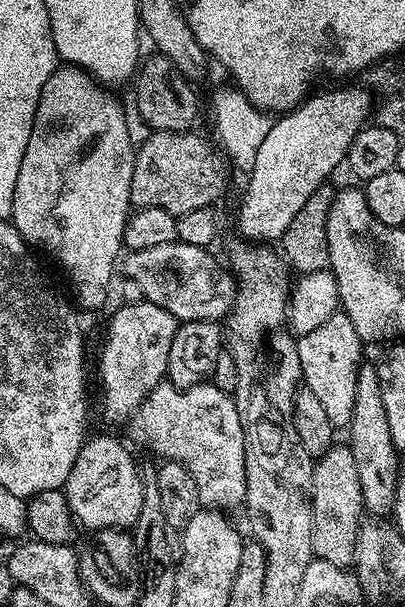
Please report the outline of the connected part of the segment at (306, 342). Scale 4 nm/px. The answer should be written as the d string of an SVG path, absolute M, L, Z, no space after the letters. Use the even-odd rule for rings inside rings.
M344 313L327 317L319 329L311 329L311 333L300 336L296 344L304 386L319 397L323 410L327 412L327 421L331 421L335 429L348 428L355 407L357 368L363 362L363 344L359 333L355 333L355 325L351 325L351 317Z

